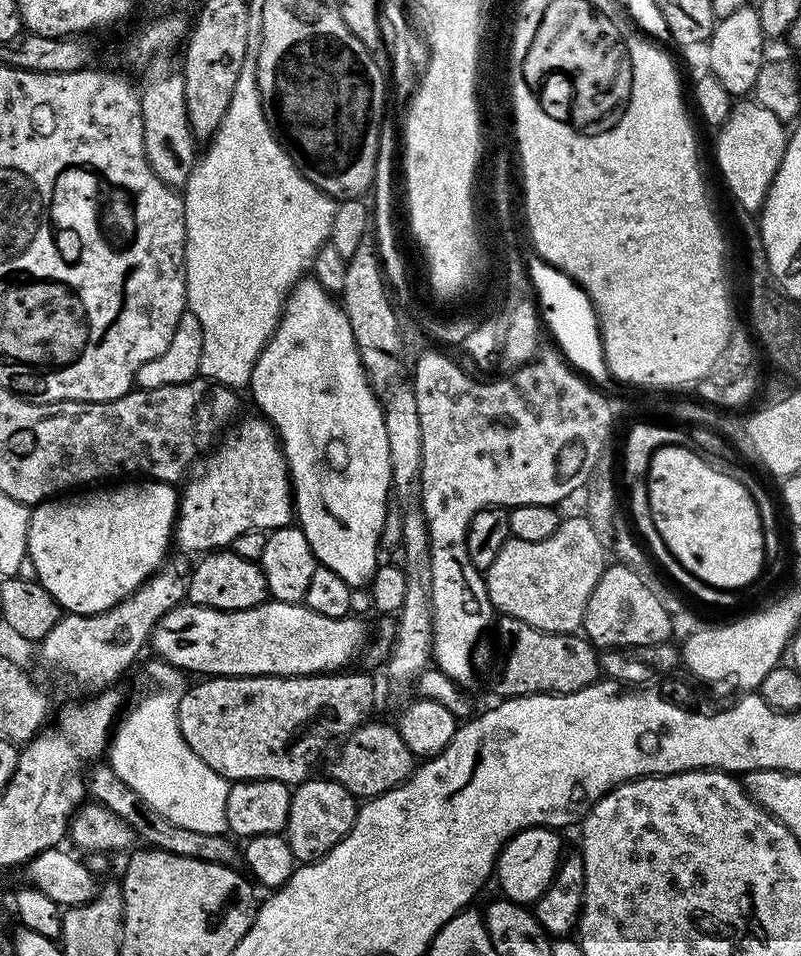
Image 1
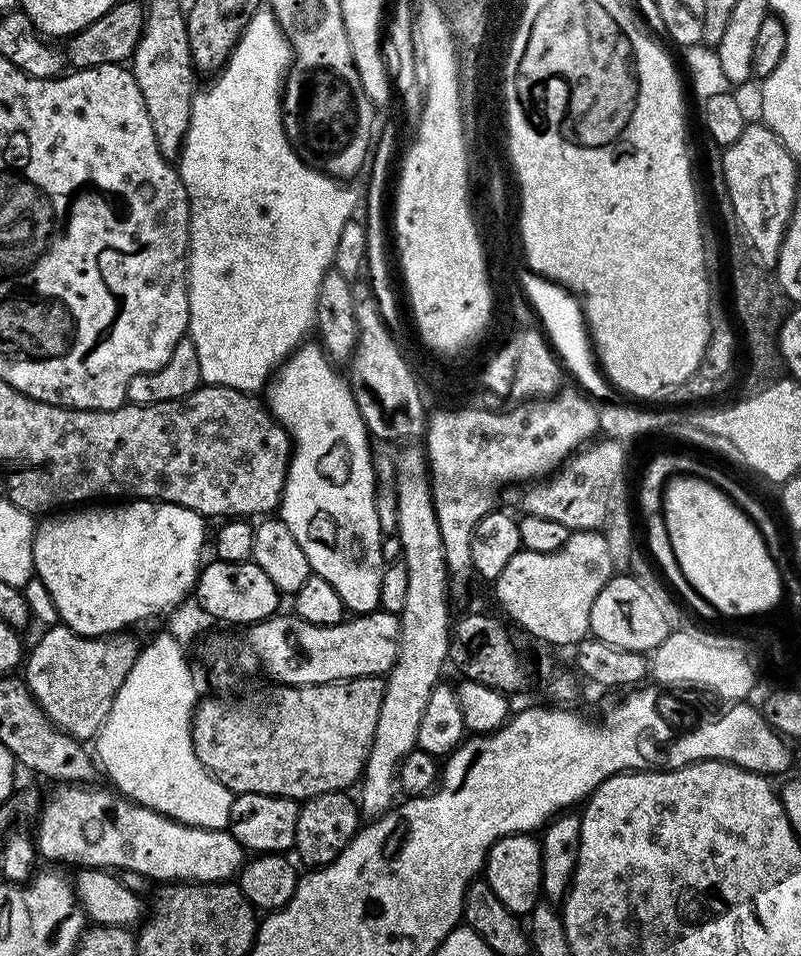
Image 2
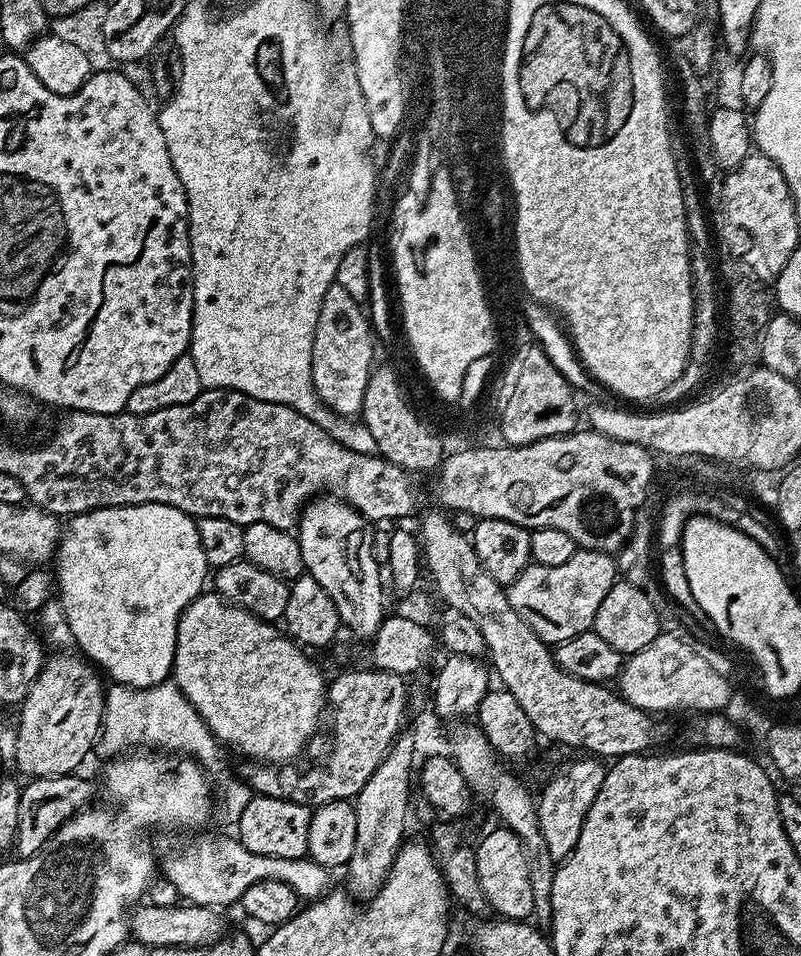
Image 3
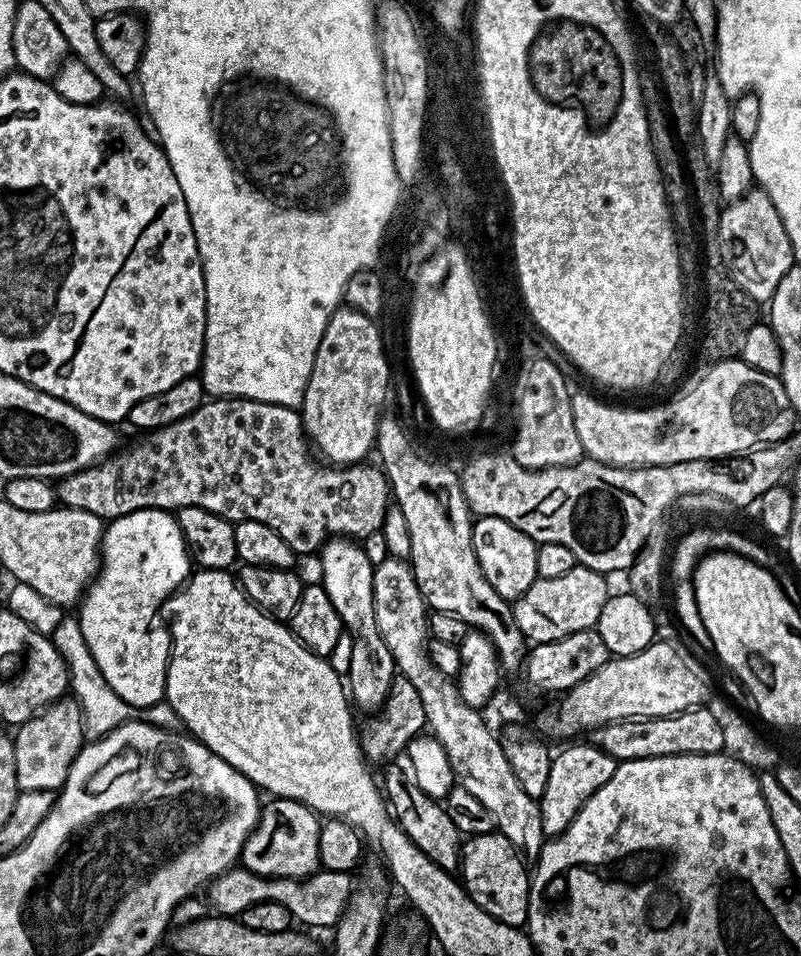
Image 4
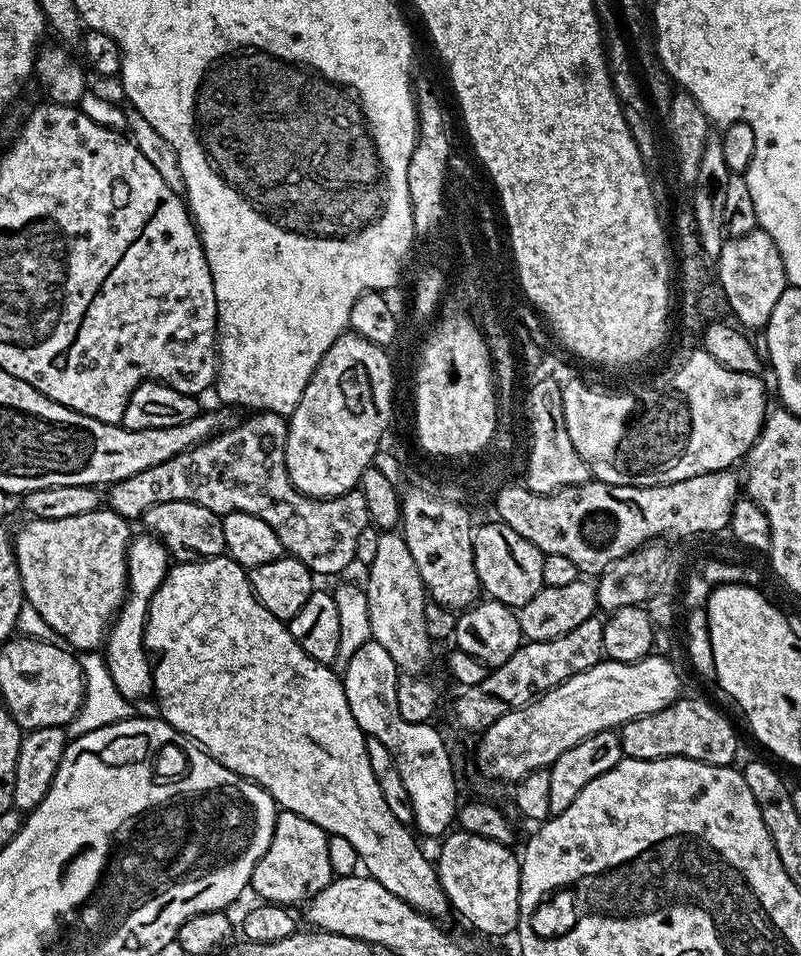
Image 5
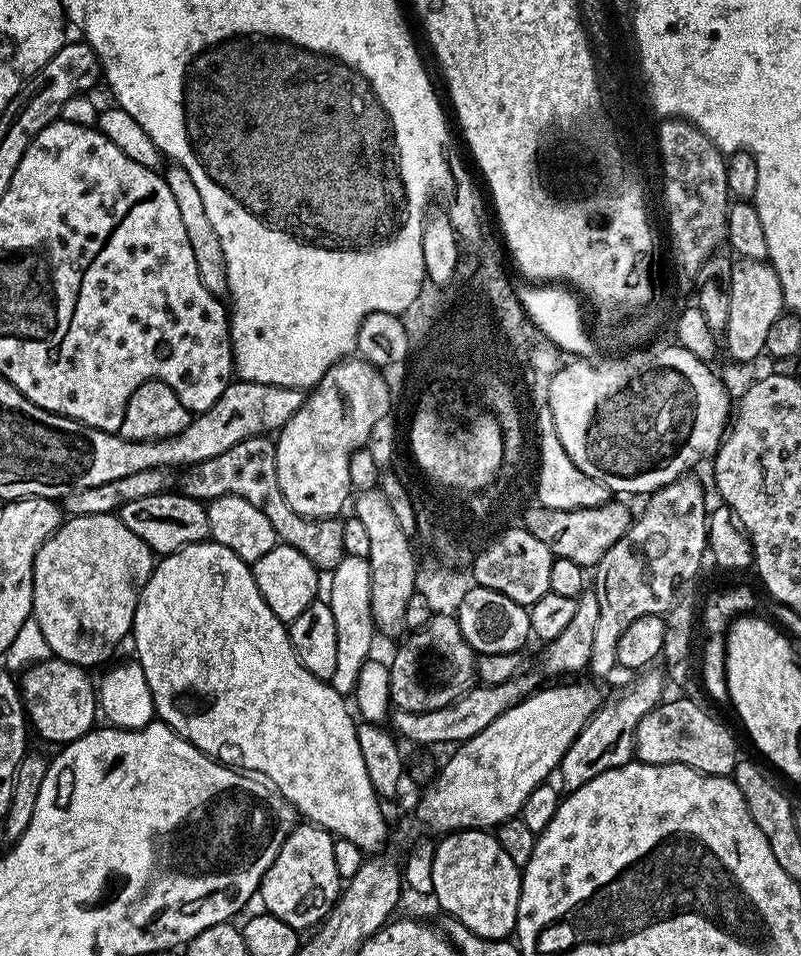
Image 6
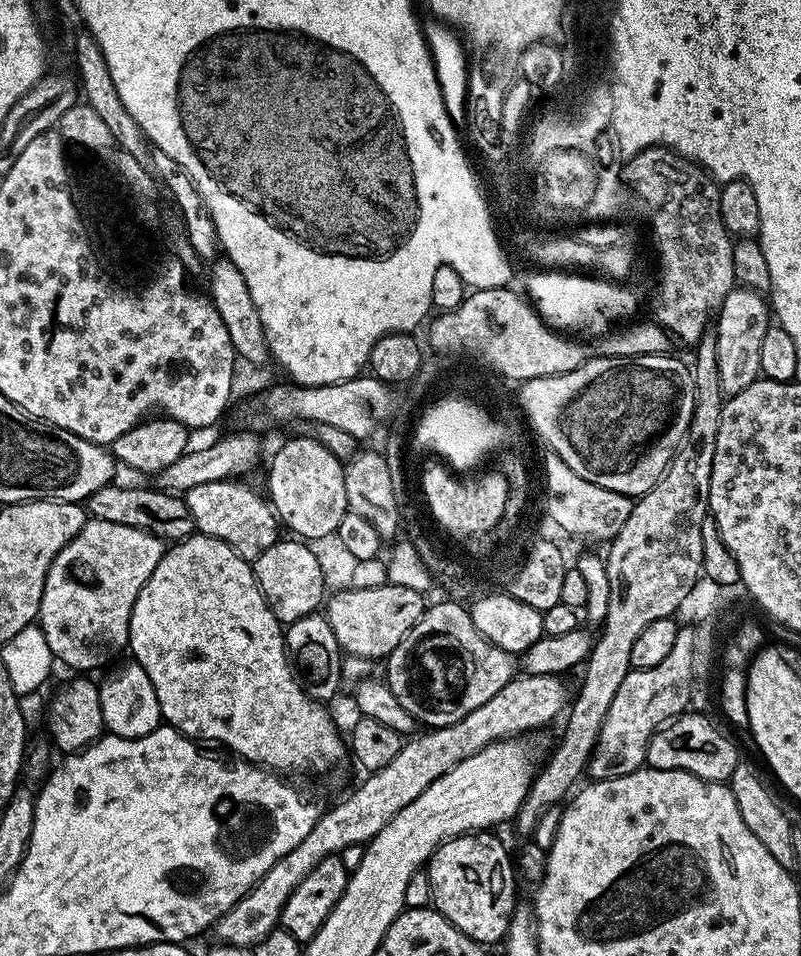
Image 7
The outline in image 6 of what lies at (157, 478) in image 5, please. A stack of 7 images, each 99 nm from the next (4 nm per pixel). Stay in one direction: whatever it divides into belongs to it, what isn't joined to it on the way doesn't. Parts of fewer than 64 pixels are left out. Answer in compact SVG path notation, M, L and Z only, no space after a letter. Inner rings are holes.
M268 436L246 438L246 442L230 446L230 450L218 454L218 458L191 465L187 472L188 477L182 485L185 496L201 502L217 500L223 496L246 498L250 506L258 506L258 510L270 518L270 526L274 526L277 541L294 546L294 550L302 550L302 554L314 562L317 570L333 570L345 556L342 542L344 526L339 519L307 520L302 514L290 510L282 494L282 486L278 486L276 445Z

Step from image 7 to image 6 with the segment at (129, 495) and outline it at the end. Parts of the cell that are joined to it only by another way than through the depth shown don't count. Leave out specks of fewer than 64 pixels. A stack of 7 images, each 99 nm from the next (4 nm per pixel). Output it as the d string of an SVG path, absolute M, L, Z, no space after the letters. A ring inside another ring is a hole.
M180 490L159 492L150 498L137 498L135 502L126 502L118 515L122 526L134 530L134 534L138 534L138 538L142 538L142 542L146 542L146 546L160 558L191 544L203 544L209 539L207 507L201 501L185 496Z

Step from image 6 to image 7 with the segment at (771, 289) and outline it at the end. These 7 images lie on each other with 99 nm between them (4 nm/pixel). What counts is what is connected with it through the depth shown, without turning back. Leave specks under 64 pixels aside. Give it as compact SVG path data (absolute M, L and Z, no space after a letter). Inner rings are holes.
M736 286L726 294L714 320L718 378L720 379L720 391L725 397L746 390L746 386L750 386L761 375L760 343L769 326L770 304L761 293L743 286Z

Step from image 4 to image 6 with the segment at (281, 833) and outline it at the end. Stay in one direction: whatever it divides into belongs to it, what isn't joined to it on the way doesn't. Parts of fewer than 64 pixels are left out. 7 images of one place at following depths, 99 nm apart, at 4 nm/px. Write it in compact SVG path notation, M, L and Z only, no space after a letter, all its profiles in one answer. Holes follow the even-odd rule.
M311 822L297 823L292 833L282 842L282 850L274 858L274 862L266 870L258 889L258 900L261 900L263 911L274 918L282 918L286 926L294 926L297 930L315 929L323 922L329 912L336 907L342 895L342 881L338 874L338 866L334 866L334 837L331 832L319 828Z

